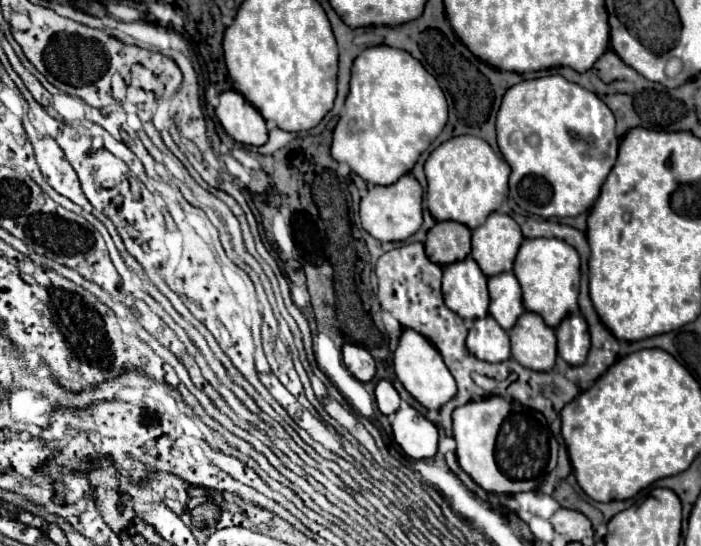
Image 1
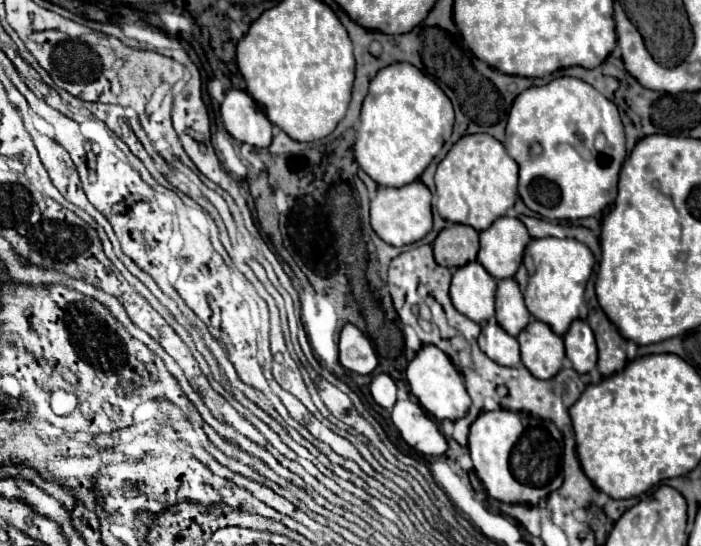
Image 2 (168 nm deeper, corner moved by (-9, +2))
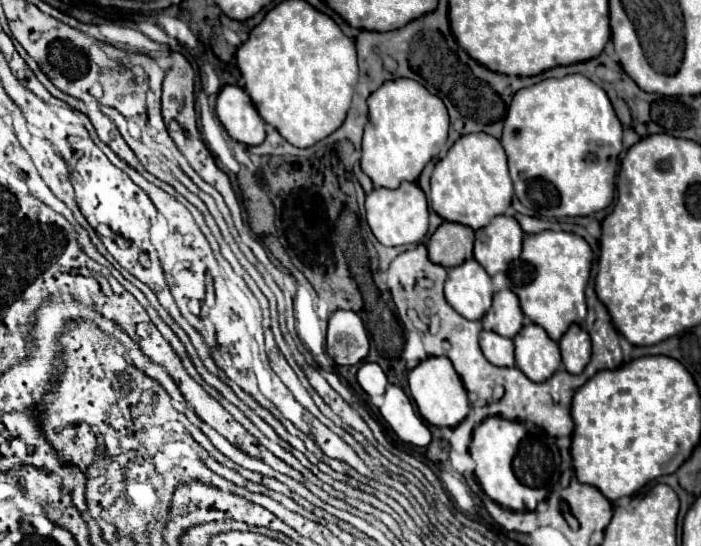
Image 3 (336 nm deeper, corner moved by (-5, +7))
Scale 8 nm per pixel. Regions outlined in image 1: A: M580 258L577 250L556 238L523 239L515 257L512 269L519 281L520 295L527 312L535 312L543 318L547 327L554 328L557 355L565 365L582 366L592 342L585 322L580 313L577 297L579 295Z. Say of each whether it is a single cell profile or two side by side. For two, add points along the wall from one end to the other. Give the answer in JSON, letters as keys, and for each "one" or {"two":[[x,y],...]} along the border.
{"A":{"two":[[579,313],[567,315],[555,329]]}}

